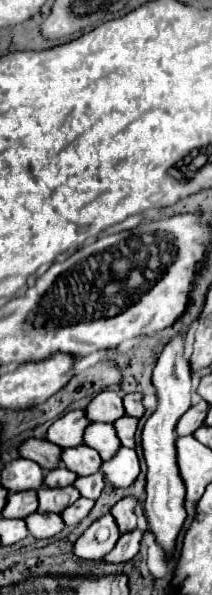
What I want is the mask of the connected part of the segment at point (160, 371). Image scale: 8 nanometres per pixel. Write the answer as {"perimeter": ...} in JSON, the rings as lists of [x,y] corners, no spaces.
{"perimeter":[[[181,336],[173,338],[157,360],[157,366],[153,370],[153,384],[157,388],[159,404],[157,404],[157,410],[151,414],[151,418],[143,426],[143,454],[147,462],[147,500],[145,500],[143,510],[149,522],[149,532],[155,536],[157,544],[163,548],[167,558],[173,556],[177,536],[187,518],[185,482],[181,480],[181,474],[177,472],[177,448],[175,448],[175,442],[177,442],[175,424],[191,406],[191,370],[183,354],[183,342],[185,338]]]}

